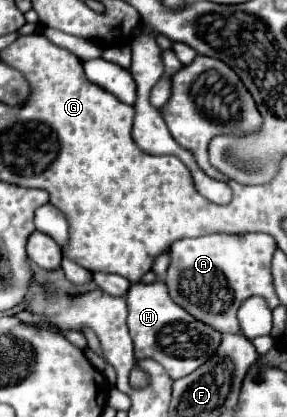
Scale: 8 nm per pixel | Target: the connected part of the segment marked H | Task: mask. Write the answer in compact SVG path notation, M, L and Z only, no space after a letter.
M164 281L156 283L134 283L130 285L126 293L128 303L128 329L130 337L134 339L134 357L136 359L156 359L164 365L168 375L172 379L186 377L188 373L196 371L212 353L218 349L222 333L212 329L210 325L204 325L202 321L196 321L188 311L180 309L170 297L168 287Z

